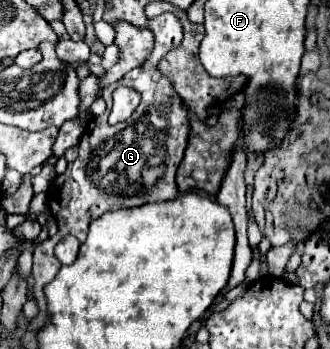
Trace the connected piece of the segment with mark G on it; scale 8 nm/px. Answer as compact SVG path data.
M132 69L118 81L118 85L130 85L142 95L142 103L134 115L116 127L108 125L108 113L94 117L80 139L78 159L68 163L62 177L56 177L46 191L46 195L52 195L48 197L48 209L58 223L58 233L42 241L34 251L32 297L36 299L38 315L26 325L28 331L38 331L48 321L42 289L48 281L52 281L52 277L56 277L60 269L60 263L54 261L54 245L64 235L74 235L78 241L84 241L90 221L98 219L106 211L140 207L146 203L170 201L178 197L176 169L182 161L190 133L188 111L182 105L182 99L174 91L172 81L162 73L158 73L154 79L138 79L138 73Z

